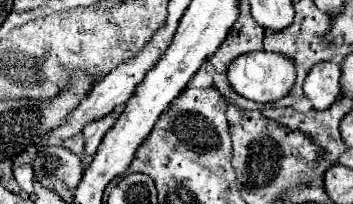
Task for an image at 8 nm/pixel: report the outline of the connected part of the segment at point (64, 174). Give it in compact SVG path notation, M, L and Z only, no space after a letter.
M64 146L44 148L44 152L38 152L32 166L36 180L46 188L52 188L54 180L62 180L68 188L76 188L84 174L82 160Z

